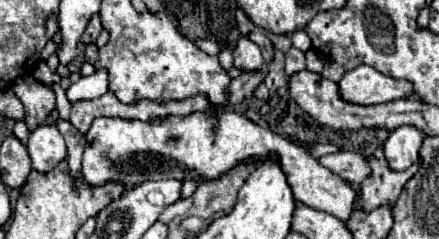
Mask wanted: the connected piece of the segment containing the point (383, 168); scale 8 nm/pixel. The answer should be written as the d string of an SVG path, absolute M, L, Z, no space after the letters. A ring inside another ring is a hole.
M370 157L370 165L372 165L372 177L362 181L360 187L360 201L364 205L364 211L372 211L380 205L396 203L406 181L420 169L420 161L418 161L404 171L392 171L384 159L380 161L374 157Z

